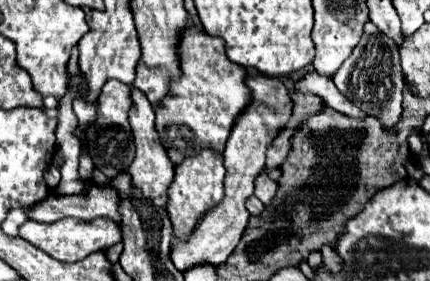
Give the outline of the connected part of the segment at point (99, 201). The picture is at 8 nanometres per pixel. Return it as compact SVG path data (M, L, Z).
M92 186L90 192L74 194L74 196L46 196L46 200L38 202L30 212L28 218L36 222L56 222L66 216L80 218L80 220L94 220L94 218L110 218L120 222L118 212L118 194L112 188Z

